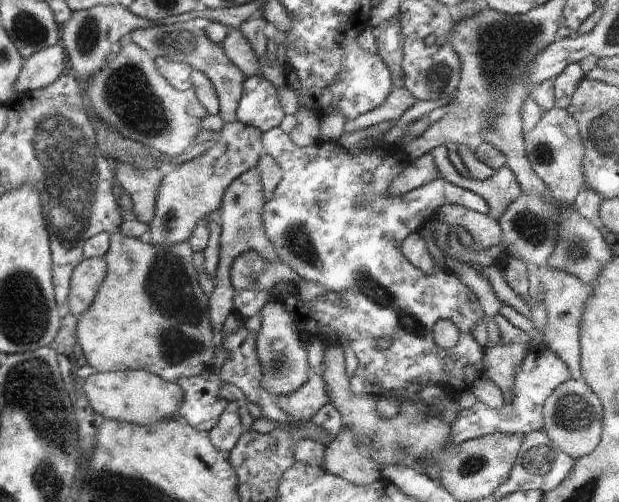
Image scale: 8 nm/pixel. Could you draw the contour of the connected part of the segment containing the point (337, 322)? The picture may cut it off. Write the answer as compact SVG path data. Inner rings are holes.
M251 75L250 77L245 77L243 83L243 92L241 98L238 102L238 107L236 110L237 120L245 123L246 125L254 126L258 128L262 134L262 143L264 146L265 153L267 153L271 158L274 158L277 161L277 164L281 167L282 177L280 183L277 184L277 188L274 190L273 198L270 198L264 204L264 209L262 210L262 219L264 222L264 228L266 229L267 238L271 241L271 244L274 246L277 256L280 258L281 263L285 263L289 268L293 269L293 272L296 272L302 279L307 279L310 281L315 281L317 284L320 284L327 292L336 292L340 294L339 304L333 304L330 298L325 295L320 295L316 301L313 301L311 304L307 305L305 302L298 300L296 297L290 298L286 295L282 298L282 306L294 320L294 326L297 327L299 333L301 332L310 332L319 338L323 345L327 348L328 346L340 346L341 337L345 338L351 348L353 348L355 356L358 358L358 365L356 371L352 374L350 378L350 387L353 393L360 393L366 395L374 395L381 397L385 392L404 389L410 391L421 391L422 393L426 392L428 386L437 386L444 390L444 394L447 395L447 398L443 398L443 408L446 408L439 415L442 416L442 419L445 420L450 425L450 432L448 442L453 445L458 445L464 442L467 442L469 439L478 439L479 437L484 437L493 433L503 433L506 435L526 435L535 431L541 431L544 428L544 416L543 416L543 405L545 399L560 385L563 384L566 380L570 379L570 370L568 366L556 355L556 352L552 350L541 348L539 352L529 353L519 368L518 373L516 374L513 384L513 392L511 399L508 401L508 405L501 407L500 409L491 408L489 405L482 403L481 401L476 401L471 408L459 410L459 402L461 402L461 392L466 389L471 388L472 382L478 377L484 377L485 374L485 362L482 361L484 355L484 348L477 344L477 341L473 336L473 329L475 329L480 324L484 324L487 320L484 310L481 308L479 299L471 292L470 288L467 288L454 274L449 272L444 272L442 269L437 273L427 276L422 270L419 270L416 266L413 266L405 255L401 252L400 244L402 240L405 240L405 237L415 230L419 230L421 222L425 218L430 218L430 215L436 212L436 209L441 208L443 205L461 205L469 210L474 210L480 212L481 214L487 215L489 212L489 207L487 202L481 198L478 194L472 193L470 190L455 186L453 183L448 183L445 179L442 179L438 176L435 180L420 186L419 188L410 190L404 195L397 195L396 197L387 196L388 186L391 184L391 181L403 172L403 169L409 164L409 158L404 152L404 144L397 142L395 143L386 143L379 148L378 152L373 152L371 147L361 148L358 153L352 155L349 150L345 150L341 144L338 142L327 142L317 138L309 148L306 147L297 147L293 144L291 137L283 130L280 129L281 121L286 115L284 113L283 107L278 99L278 90L275 86L263 77L263 75ZM365 199L368 203L366 205L361 205L360 200ZM441 319L451 320L455 326L460 330L461 336L458 340L458 343L452 349L442 349L439 348L434 343L434 324ZM386 339L388 345L384 349L379 349L379 341Z

